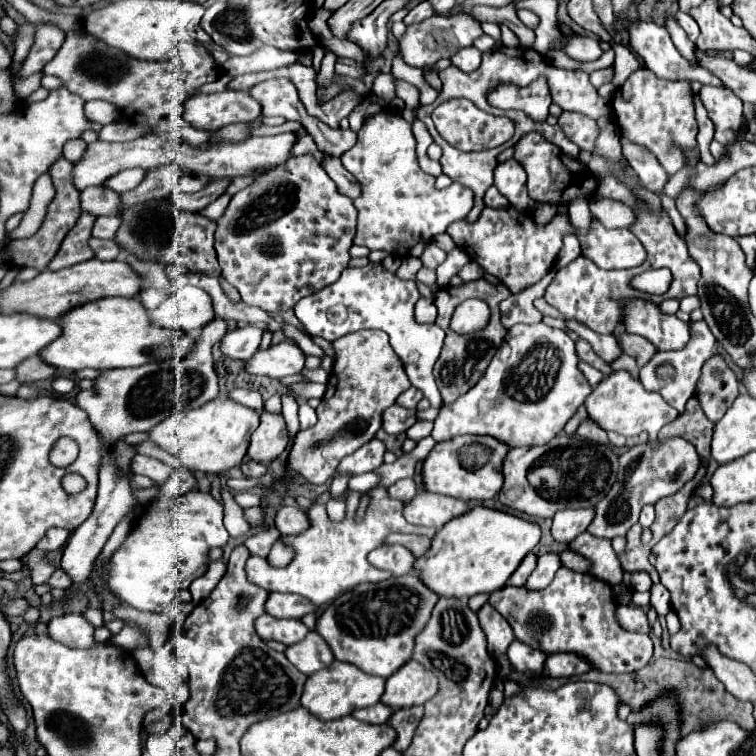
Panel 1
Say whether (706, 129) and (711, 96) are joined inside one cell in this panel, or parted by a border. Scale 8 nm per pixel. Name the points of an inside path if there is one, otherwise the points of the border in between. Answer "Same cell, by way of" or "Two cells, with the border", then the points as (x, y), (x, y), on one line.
Two cells, with the border (698, 94), (703, 105), (705, 105), (705, 109), (707, 109), (707, 113), (709, 113), (709, 119), (715, 125), (714, 139)

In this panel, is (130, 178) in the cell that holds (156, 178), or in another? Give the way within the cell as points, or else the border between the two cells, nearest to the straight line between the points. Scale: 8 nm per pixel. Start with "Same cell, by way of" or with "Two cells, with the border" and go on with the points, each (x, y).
Two cells, with the border (120, 196), (123, 195), (123, 193), (128, 193), (129, 191), (136, 189), (143, 182), (146, 172)

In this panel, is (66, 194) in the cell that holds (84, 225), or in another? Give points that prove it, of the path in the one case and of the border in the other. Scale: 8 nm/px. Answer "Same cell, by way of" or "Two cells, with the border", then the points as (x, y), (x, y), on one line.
Two cells, with the border (48, 270), (49, 263), (61, 248), (66, 234), (76, 225), (82, 212)

